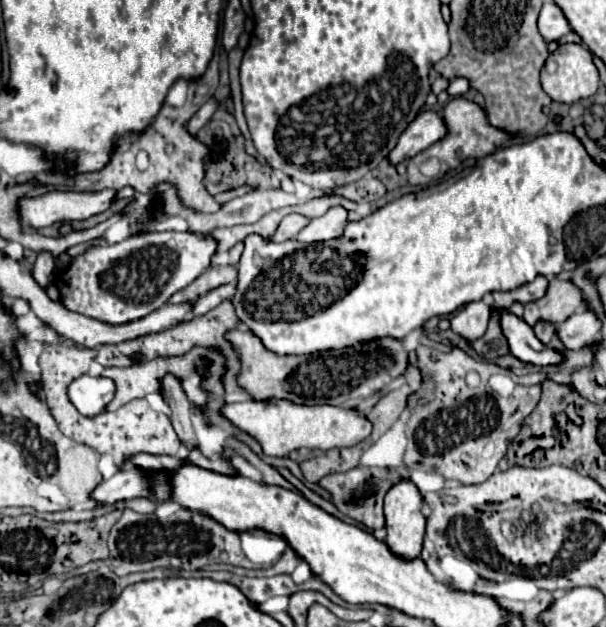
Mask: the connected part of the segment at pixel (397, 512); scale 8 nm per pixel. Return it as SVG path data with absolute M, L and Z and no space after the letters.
M403 479L395 487L391 487L389 493L385 495L385 521L387 521L385 543L391 549L391 553L395 553L395 557L403 557L409 561L421 555L423 537L425 537L425 517L421 515L421 505L423 505L423 497L413 481Z

